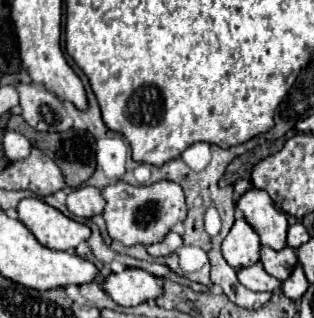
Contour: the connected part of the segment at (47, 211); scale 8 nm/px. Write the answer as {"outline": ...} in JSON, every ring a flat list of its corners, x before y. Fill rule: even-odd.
{"outline":[[40,198,20,200,16,212,18,220,36,236,36,240,52,250,72,252,90,236,88,226,74,222]]}

